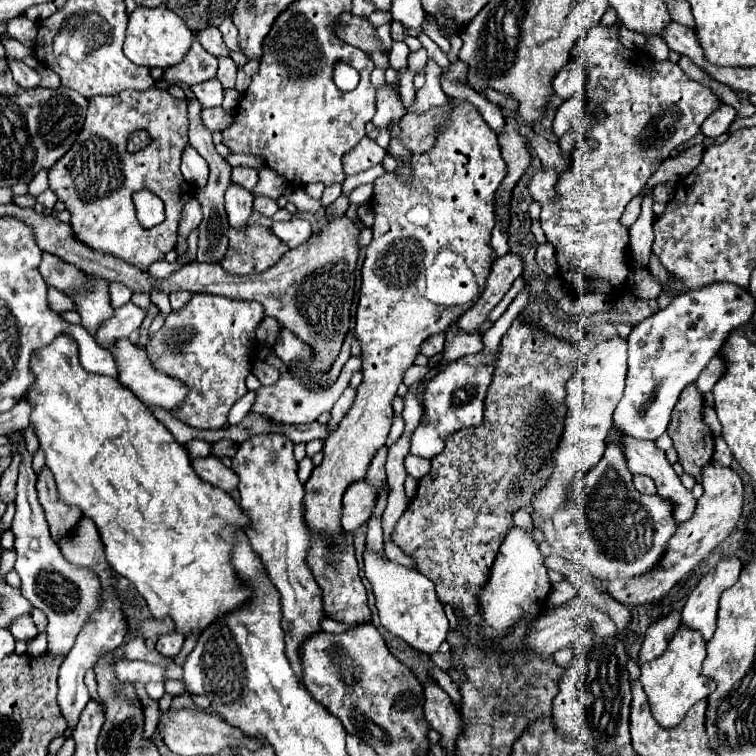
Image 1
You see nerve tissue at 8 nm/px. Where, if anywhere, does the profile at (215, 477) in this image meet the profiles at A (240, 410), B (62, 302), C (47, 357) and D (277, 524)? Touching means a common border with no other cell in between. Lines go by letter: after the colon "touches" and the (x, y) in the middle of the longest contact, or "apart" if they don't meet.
A: apart
B: apart
C: touches (207, 481)
D: touches (237, 477)

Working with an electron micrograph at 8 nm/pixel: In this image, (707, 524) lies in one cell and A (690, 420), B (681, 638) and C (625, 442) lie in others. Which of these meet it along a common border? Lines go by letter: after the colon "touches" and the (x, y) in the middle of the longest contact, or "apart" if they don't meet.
A: touches (702, 469)
B: apart
C: touches (692, 513)

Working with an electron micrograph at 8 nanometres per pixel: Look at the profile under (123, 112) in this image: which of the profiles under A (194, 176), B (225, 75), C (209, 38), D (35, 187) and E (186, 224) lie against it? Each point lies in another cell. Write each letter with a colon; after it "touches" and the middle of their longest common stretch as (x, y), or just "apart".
A: touches (181, 170)
B: apart
C: apart
D: touches (48, 178)
E: touches (180, 215)

